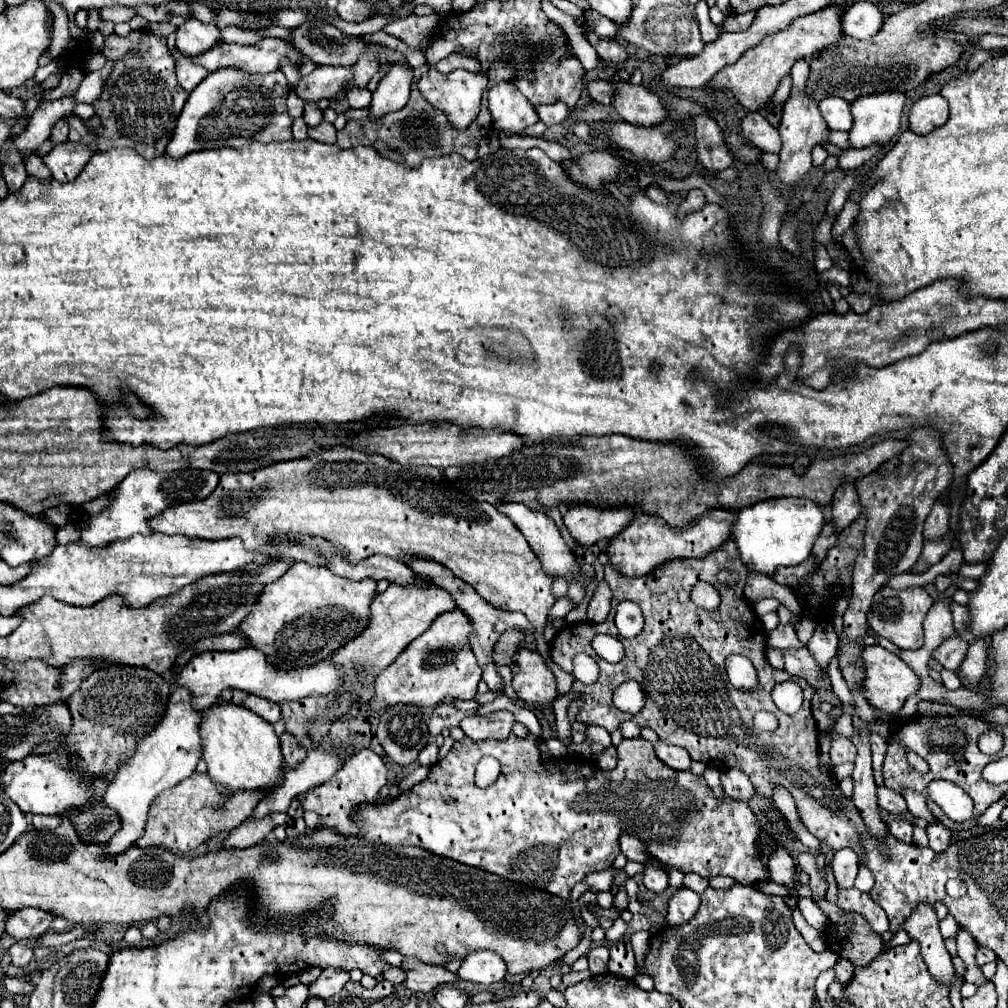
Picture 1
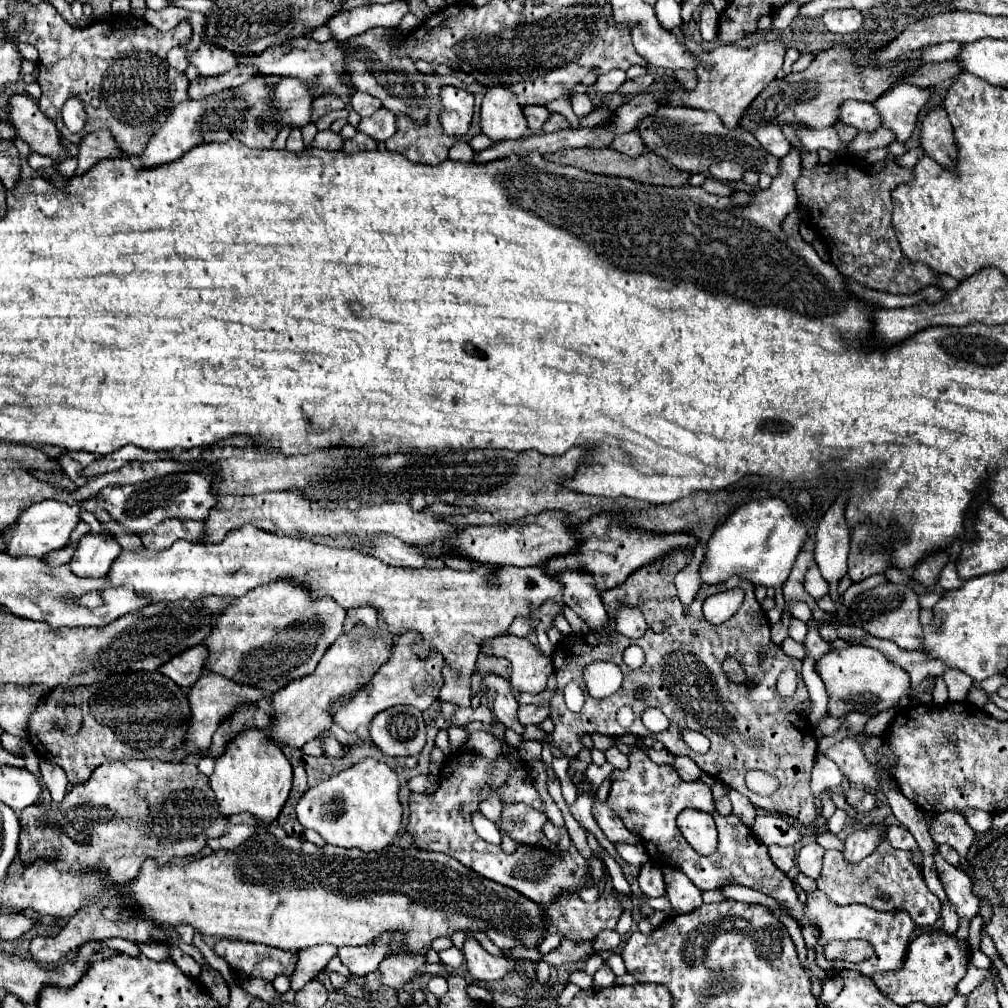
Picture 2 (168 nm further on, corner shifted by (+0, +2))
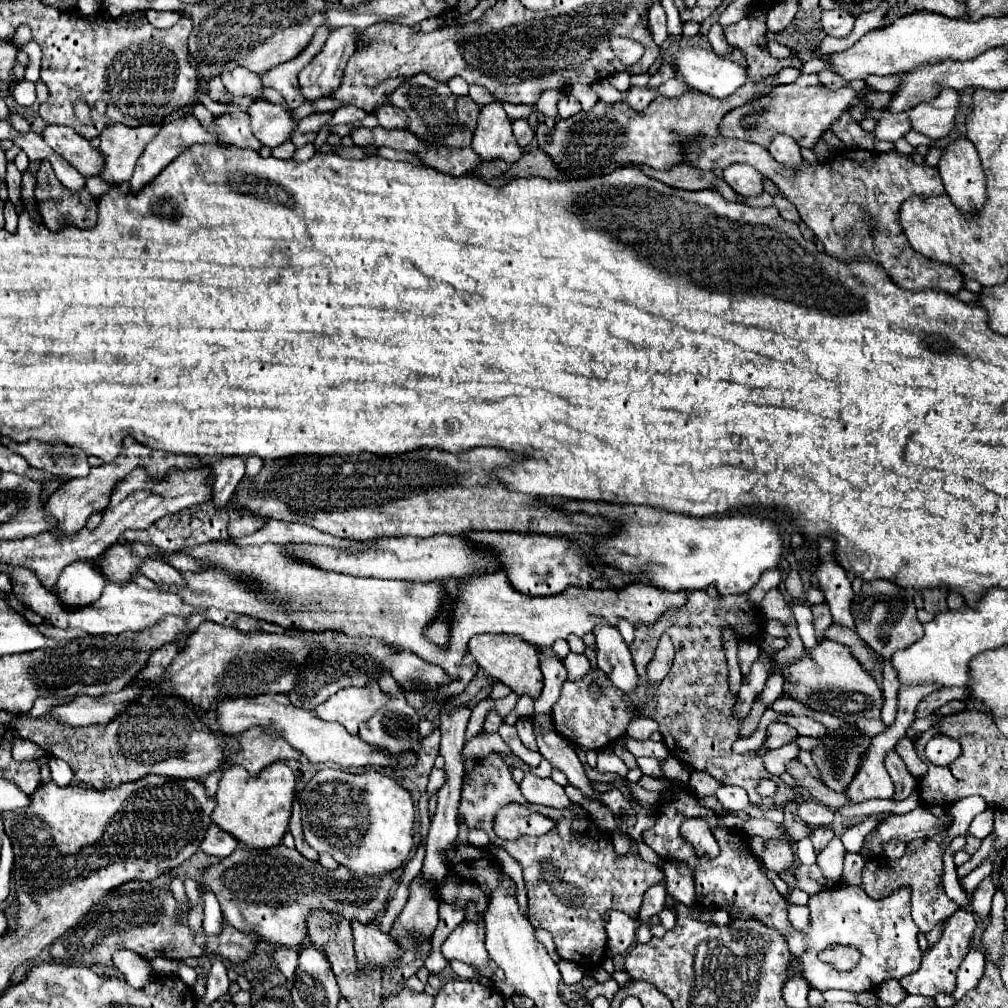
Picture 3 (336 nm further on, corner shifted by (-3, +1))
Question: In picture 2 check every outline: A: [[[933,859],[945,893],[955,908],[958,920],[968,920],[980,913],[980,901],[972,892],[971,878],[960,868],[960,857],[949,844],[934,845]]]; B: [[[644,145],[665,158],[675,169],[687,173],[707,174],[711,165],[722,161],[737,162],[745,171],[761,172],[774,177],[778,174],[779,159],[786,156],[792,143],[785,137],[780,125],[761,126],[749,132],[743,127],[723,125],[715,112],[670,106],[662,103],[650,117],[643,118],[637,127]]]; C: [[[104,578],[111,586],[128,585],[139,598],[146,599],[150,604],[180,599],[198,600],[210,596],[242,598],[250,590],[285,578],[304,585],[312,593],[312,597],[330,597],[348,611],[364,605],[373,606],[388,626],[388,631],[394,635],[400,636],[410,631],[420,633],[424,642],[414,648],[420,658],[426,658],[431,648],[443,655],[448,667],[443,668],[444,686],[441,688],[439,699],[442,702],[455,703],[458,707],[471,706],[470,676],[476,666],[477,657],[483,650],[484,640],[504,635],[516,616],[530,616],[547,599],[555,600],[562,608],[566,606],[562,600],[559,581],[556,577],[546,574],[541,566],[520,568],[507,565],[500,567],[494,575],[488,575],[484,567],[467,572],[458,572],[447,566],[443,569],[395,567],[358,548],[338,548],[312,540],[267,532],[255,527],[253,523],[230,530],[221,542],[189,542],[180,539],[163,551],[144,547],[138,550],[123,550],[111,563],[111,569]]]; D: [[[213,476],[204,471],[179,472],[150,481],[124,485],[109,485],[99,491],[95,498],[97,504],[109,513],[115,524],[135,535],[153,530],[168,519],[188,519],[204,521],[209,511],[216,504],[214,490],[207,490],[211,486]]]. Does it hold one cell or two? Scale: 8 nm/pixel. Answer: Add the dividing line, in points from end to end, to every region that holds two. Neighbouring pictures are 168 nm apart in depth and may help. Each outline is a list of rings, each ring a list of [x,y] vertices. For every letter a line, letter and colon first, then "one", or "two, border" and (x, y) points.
A: two, border (938, 845), (937, 848), (940, 855), (956, 867)
B: two, border (752, 132), (754, 137), (778, 159)
C: one
D: one

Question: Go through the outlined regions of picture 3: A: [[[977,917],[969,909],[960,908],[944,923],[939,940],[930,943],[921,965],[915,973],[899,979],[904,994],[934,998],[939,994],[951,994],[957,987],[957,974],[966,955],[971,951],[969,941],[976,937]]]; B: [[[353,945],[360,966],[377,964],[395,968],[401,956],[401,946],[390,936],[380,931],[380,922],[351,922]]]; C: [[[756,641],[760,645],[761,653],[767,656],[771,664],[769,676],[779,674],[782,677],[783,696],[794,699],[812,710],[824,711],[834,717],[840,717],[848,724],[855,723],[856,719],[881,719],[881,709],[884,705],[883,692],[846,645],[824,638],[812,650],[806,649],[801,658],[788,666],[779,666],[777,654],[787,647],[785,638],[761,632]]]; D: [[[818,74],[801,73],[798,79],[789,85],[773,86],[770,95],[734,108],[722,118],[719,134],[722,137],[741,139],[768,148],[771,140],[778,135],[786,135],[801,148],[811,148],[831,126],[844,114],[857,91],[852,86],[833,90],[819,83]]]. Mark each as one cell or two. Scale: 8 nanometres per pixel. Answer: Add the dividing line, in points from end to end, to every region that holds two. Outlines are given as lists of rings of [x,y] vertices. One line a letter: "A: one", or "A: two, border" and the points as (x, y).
A: one
B: one
C: one
D: one

